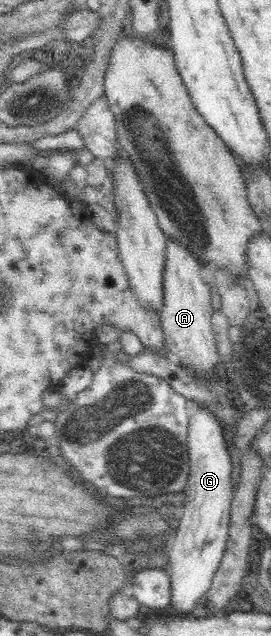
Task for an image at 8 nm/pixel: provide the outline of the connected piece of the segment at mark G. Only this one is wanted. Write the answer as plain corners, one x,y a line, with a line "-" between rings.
201,405
196,413
190,416
188,438
186,438
189,452
189,478
186,489
183,491
186,493
186,502
184,502
178,529
164,557
172,595
169,616
186,616
194,611
197,602
204,597
212,584
229,538
231,505
235,489
234,481
231,479
231,458
223,437
224,426
222,421
214,417
208,409
201,408

